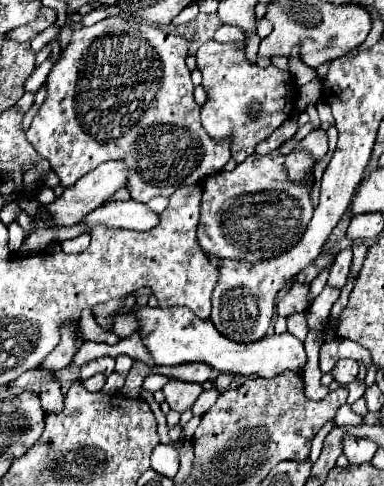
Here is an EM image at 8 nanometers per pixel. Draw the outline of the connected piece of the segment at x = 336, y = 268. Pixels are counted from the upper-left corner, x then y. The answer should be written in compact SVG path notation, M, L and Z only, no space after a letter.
M343 249L337 253L337 259L329 269L327 285L333 289L343 289L349 279L349 267L351 267L351 249Z

